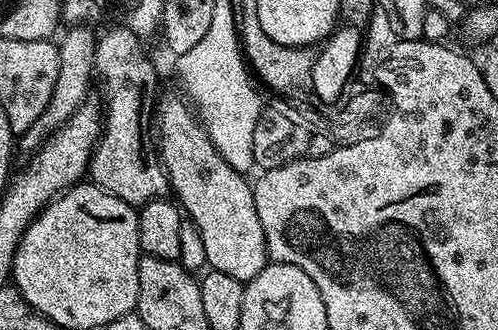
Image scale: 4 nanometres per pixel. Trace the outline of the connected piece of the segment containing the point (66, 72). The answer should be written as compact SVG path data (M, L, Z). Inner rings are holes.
M87 24L72 25L63 30L64 38L59 38L58 44L58 80L54 82L54 91L50 95L50 103L46 103L46 111L38 115L38 119L31 127L26 127L24 133L19 134L18 149L31 155L48 140L52 134L58 132L73 115L80 110L80 106L85 104L88 87L94 79L96 67L96 42L97 34L88 30Z

